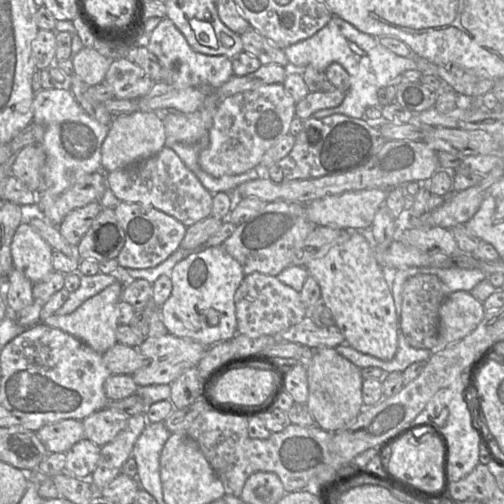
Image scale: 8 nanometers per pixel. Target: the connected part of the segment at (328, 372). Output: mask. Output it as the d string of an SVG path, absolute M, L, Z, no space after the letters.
M335 348L311 349L314 349L314 354L307 366L309 393L306 404L317 426L328 432L339 431L354 422L364 409L361 369L340 355Z

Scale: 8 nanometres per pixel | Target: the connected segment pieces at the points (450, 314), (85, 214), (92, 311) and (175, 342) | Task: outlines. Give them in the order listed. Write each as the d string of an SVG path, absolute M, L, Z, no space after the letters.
M468 291L448 295L439 310L439 346L462 340L478 326L484 315L483 302Z
M100 202L76 208L66 215L57 228L69 244L77 246L102 208Z
M115 282L86 300L71 314L52 315L44 320L44 324L71 334L103 354L117 343L116 329L119 326L119 302L122 300L123 288L123 283Z
M170 333L146 336L138 347L149 365L136 370L131 376L138 387L170 384L190 368L196 368L206 348L190 339Z

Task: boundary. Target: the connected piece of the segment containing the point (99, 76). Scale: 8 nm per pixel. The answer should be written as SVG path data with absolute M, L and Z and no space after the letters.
M83 47L71 57L74 73L89 86L104 82L112 60L100 54L94 48Z

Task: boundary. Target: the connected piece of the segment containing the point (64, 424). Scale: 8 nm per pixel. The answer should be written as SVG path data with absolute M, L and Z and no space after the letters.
M64 419L45 425L35 433L49 453L65 453L74 444L85 439L82 421L76 419Z

